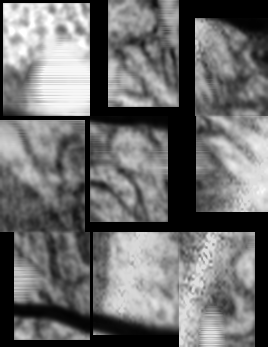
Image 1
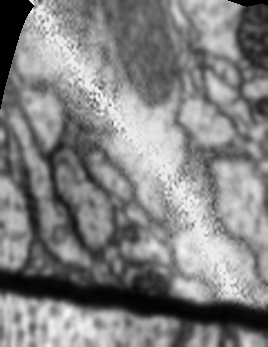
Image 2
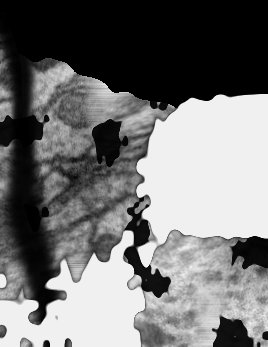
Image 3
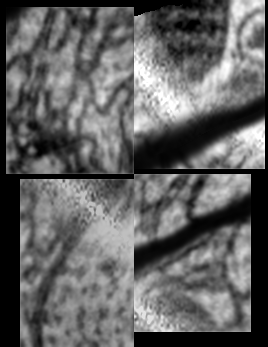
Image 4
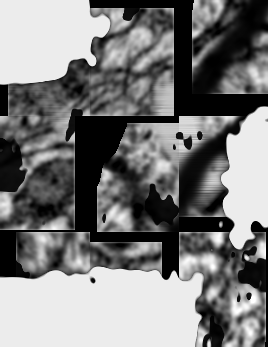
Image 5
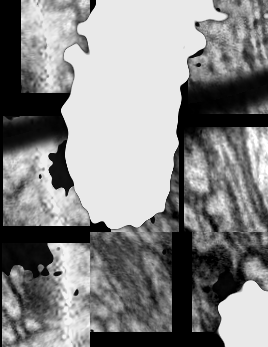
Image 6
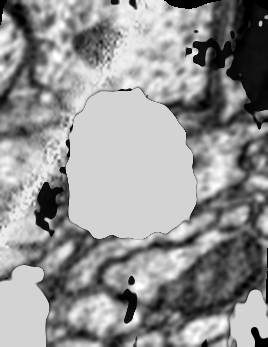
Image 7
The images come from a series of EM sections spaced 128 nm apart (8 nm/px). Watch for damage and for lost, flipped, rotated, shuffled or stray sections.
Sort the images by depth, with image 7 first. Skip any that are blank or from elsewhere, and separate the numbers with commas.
7, 1, 2, 5, 3, 6, 4

